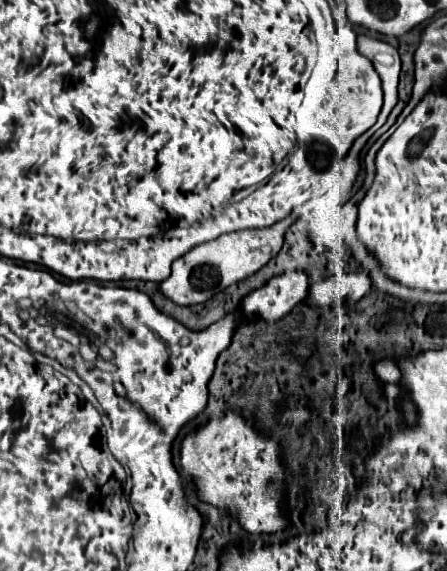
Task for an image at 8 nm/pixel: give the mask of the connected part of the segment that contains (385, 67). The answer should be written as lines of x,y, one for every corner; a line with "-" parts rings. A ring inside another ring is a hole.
368,35
358,37
358,51
372,61
374,69
378,71
378,75
382,79
384,105
382,105
380,113
390,113
398,101
398,75
400,75
398,51
392,45
384,43
380,39
372,39

